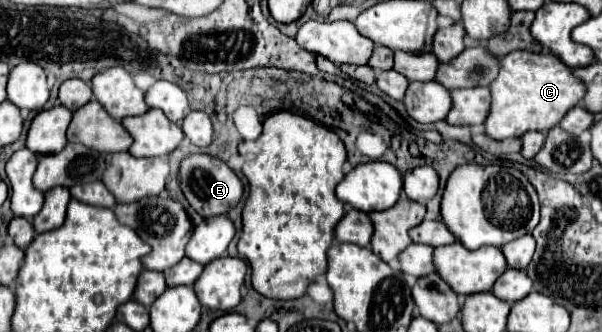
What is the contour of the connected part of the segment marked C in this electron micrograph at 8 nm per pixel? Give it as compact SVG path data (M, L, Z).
M518 50L500 58L500 72L490 82L492 104L484 122L484 132L494 140L520 138L528 130L550 130L560 118L584 96L584 88L576 82L572 70L550 52Z

